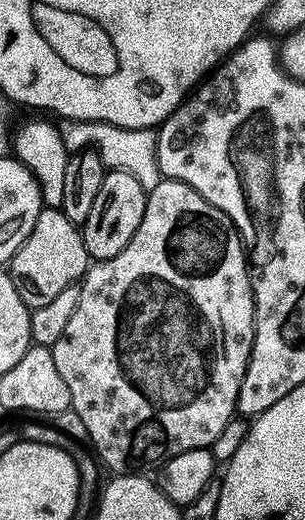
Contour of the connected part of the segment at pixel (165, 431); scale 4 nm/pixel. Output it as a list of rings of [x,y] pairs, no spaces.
[[[163,180],[160,185],[153,187],[148,195],[143,223],[128,246],[114,259],[95,261],[86,271],[86,277],[81,283],[82,291],[76,316],[72,316],[64,332],[64,340],[52,347],[56,356],[56,368],[60,368],[60,376],[64,376],[64,381],[68,383],[68,392],[72,392],[73,413],[78,413],[79,420],[90,429],[89,445],[95,446],[93,449],[101,465],[105,469],[107,466],[114,476],[134,476],[145,471],[142,470],[145,466],[161,467],[176,456],[184,456],[184,452],[213,448],[216,440],[224,436],[228,424],[235,421],[238,414],[240,388],[246,379],[256,336],[252,267],[244,242],[242,246],[243,235],[234,227],[230,217],[220,212],[220,208],[208,204],[208,200],[201,198],[193,188],[183,182]]]

